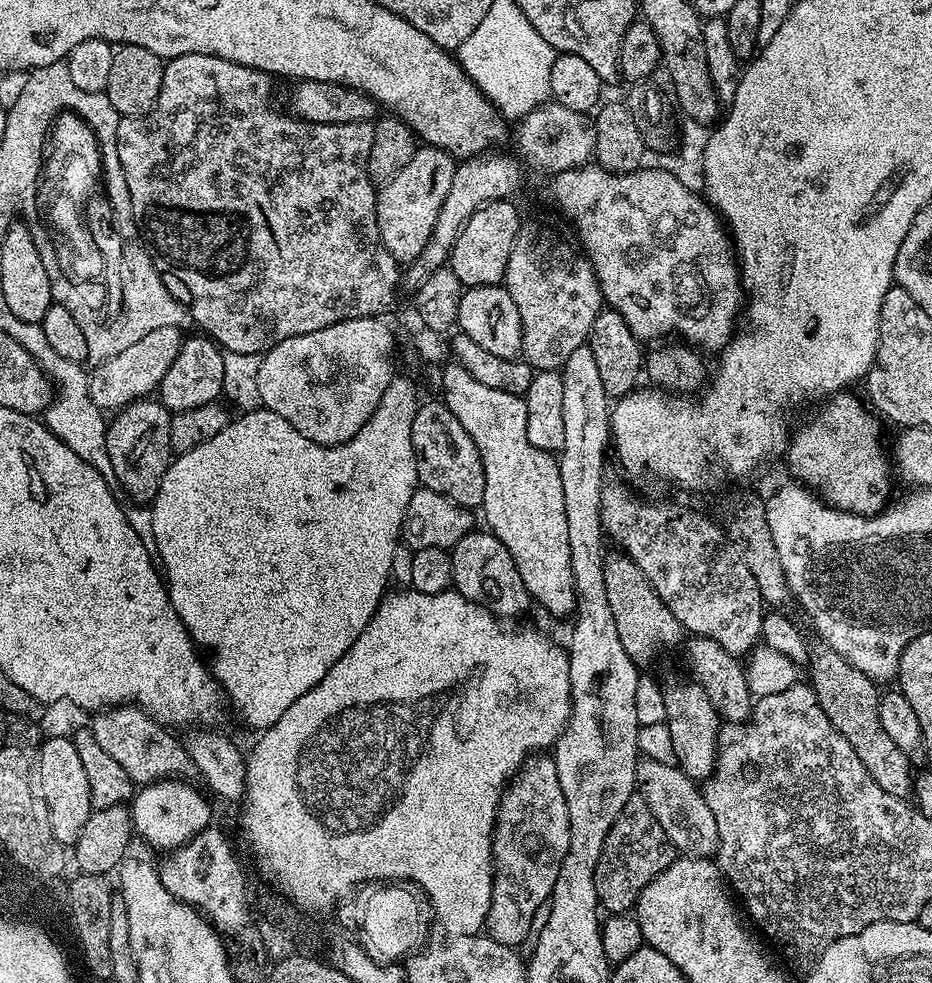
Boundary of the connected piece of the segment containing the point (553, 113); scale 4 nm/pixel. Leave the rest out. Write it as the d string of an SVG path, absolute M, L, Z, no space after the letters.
M547 102L525 114L515 126L516 148L521 158L536 172L564 172L567 168L583 167L593 159L596 130L593 121L578 110L566 110L566 106Z

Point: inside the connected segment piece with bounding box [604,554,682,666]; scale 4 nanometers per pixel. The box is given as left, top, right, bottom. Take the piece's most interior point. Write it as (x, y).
(645, 624)

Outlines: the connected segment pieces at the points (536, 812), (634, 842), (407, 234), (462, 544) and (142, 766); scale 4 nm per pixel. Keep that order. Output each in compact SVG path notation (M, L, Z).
M548 754L533 755L500 795L496 811L496 832L492 836L492 897L486 925L490 939L520 946L528 935L528 939L533 935L536 911L551 901L554 882L558 882L558 870L569 846L570 814L566 810L562 782L558 782L555 759Z
M634 794L626 806L622 806L622 814L610 826L610 834L606 834L606 843L602 845L602 854L598 854L598 870L594 870L594 890L598 894L601 909L608 914L628 914L636 907L636 900L646 890L646 886L674 859L674 849L666 838L662 826L658 826L658 818L650 814L650 806L646 806L646 798Z
M429 146L417 147L410 162L394 176L385 181L377 191L376 209L378 210L378 228L382 236L383 245L399 264L411 264L420 256L433 233L434 222L438 218L438 210L446 200L447 191L450 190L451 179L456 169L455 157L440 148Z
M470 531L450 551L454 566L452 588L462 593L467 600L509 622L523 617L520 615L528 607L533 607L533 598L526 590L526 582L522 582L522 574L518 574L518 566L514 566L514 558L510 558L510 550L498 542L493 532Z
M113 706L95 713L96 716L90 721L90 727L94 738L98 738L98 746L126 770L126 774L132 779L133 785L143 786L155 784L157 780L171 780L173 778L188 778L196 772L196 767L191 758L188 757L188 749L183 743L175 740L173 733L165 725L152 720L140 708L135 706Z

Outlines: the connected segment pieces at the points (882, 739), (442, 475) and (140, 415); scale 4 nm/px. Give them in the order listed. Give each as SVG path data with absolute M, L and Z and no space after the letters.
M816 642L810 648L810 669L812 668L812 680L810 686L815 690L818 702L822 710L826 710L826 718L854 746L854 754L858 754L862 766L886 790L886 794L894 794L894 798L908 800L914 792L913 761L905 752L895 744L886 734L882 722L878 719L878 706L882 695L877 681L872 680L862 670L858 670L849 660L842 658L838 650L834 650L829 644Z
M439 399L421 403L414 414L414 458L418 470L418 481L423 487L434 490L434 494L442 494L450 498L458 506L476 510L483 505L486 494L486 474L482 466L482 458L478 454L478 446L474 446L474 438L466 434L462 422Z
M156 398L136 400L115 413L113 420L106 424L106 454L110 454L110 466L114 466L116 484L124 487L126 495L140 506L151 505L158 494L158 486L162 486L162 478L166 478L166 470L172 465L174 453L170 442L170 422L172 413Z

